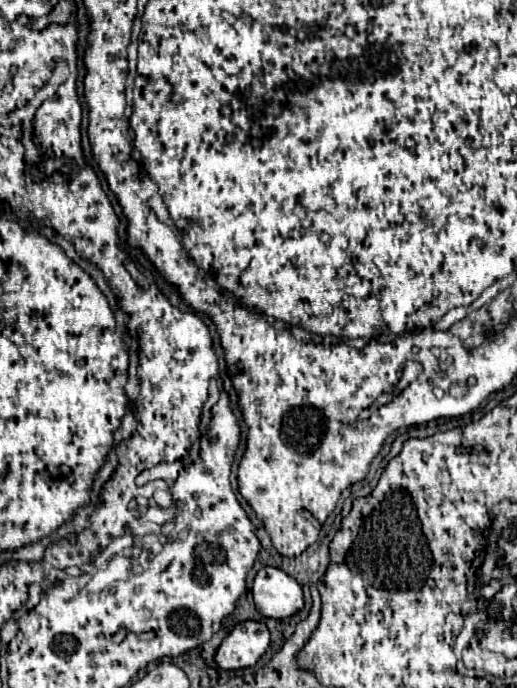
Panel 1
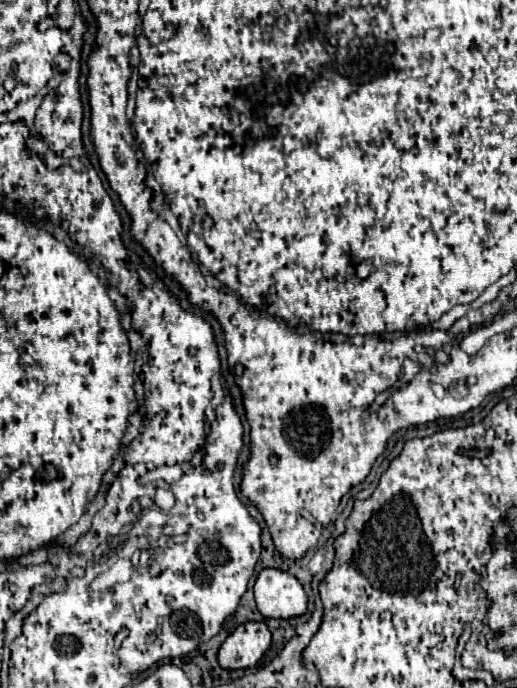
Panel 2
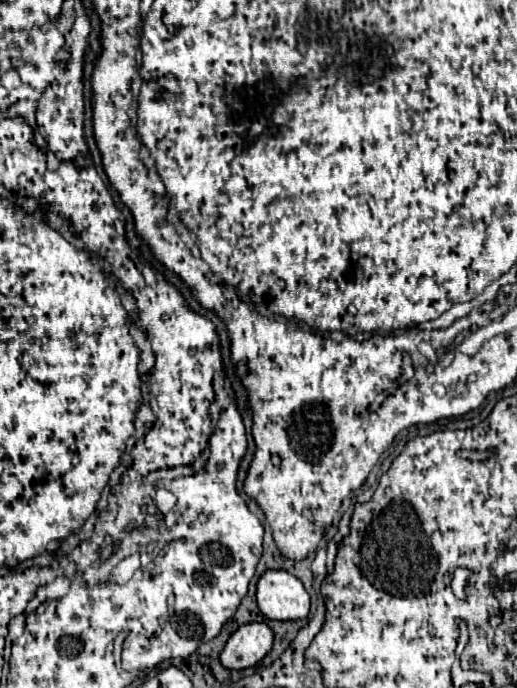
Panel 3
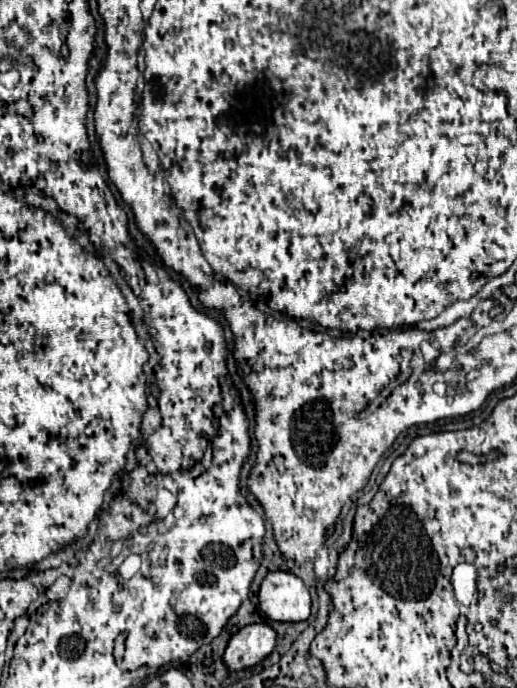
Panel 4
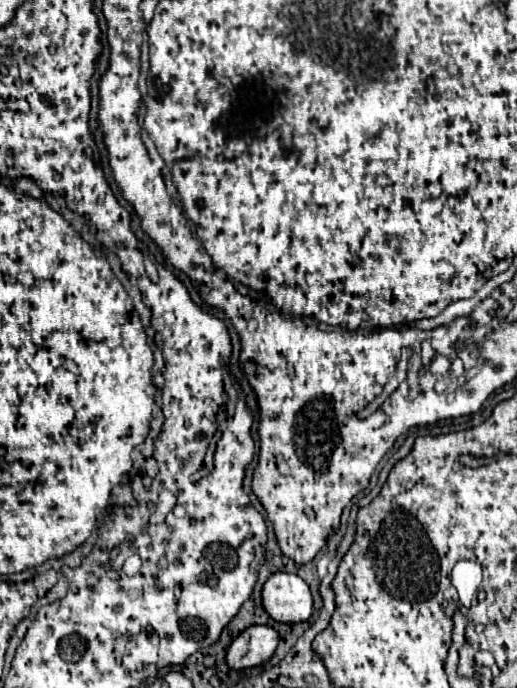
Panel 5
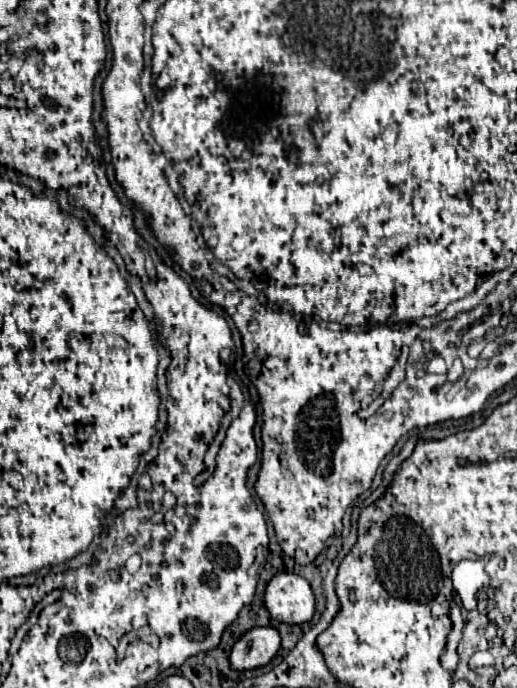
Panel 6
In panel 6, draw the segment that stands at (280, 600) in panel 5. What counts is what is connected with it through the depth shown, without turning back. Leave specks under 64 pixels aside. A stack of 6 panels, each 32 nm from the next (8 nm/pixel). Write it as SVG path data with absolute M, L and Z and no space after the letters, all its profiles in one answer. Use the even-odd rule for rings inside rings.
M276 574L266 584L264 606L278 622L304 624L312 620L316 600L310 584L298 574Z

